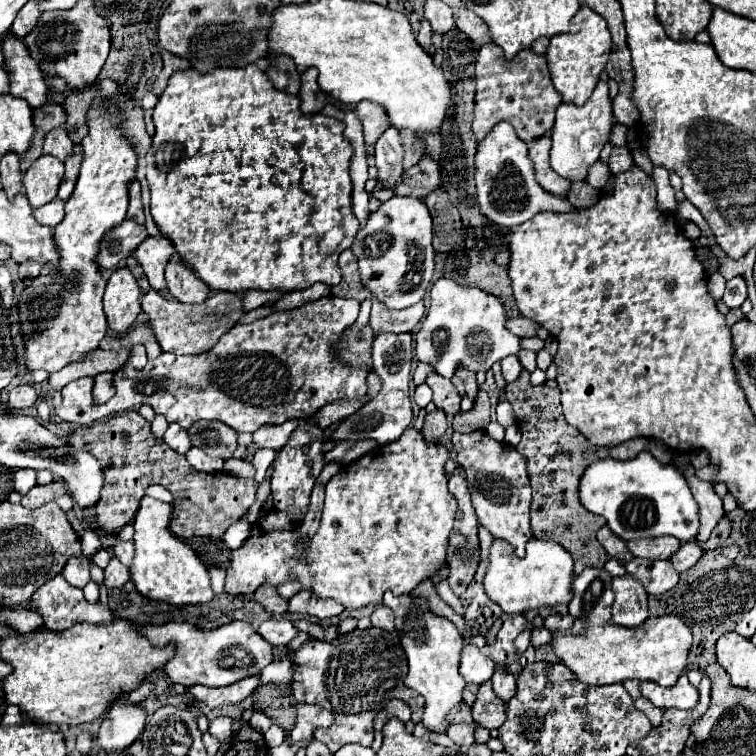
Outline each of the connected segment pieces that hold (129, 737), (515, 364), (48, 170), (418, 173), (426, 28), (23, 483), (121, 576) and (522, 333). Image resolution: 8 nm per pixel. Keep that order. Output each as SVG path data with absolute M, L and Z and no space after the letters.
M126 695L118 697L106 711L106 719L100 725L96 743L106 753L126 749L138 739L146 723L146 711L140 705L128 705Z
M508 355L508 357L504 357L504 359L500 361L500 365L502 365L504 379L506 379L508 383L512 383L514 379L518 379L518 377L520 377L520 373L522 373L522 369L524 369L516 355Z
M42 155L32 163L32 167L24 175L24 189L34 209L50 203L56 197L62 175L64 163L60 163L60 159L54 159L52 155Z
M424 157L418 165L410 167L404 173L404 179L396 187L396 195L424 199L426 195L430 195L438 187L440 187L438 163L434 159L430 159L430 157Z
M426 19L422 21L422 27L420 27L420 33L416 35L416 39L422 45L422 49L426 49L428 55L434 55L436 53L434 45L432 45L432 27L430 27L430 23Z
M18 469L14 471L14 489L20 495L26 495L36 485L36 471L34 469Z
M112 557L108 567L104 569L104 585L108 589L114 589L114 587L122 587L126 581L130 581L128 569L116 557Z
M516 317L516 319L506 321L506 329L518 337L534 337L538 331L538 323L534 323L528 317Z

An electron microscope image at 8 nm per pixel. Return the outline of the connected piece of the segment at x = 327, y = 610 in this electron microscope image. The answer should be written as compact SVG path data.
M300 591L298 595L294 595L290 599L288 611L296 613L296 615L312 615L318 619L326 619L326 617L340 615L344 611L344 607L340 603L330 603L328 599L316 597L316 595L312 595L312 591Z

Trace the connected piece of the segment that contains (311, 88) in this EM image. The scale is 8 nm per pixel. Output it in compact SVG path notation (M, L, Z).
M308 69L302 75L302 87L300 87L300 109L304 111L304 115L314 115L320 113L324 109L324 105L328 103L326 95L322 93L322 89L316 83L318 71L316 69Z

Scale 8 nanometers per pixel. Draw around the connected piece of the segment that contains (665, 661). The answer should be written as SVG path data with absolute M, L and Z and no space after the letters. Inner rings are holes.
M650 615L640 627L618 627L616 623L592 625L580 633L554 633L550 645L556 657L586 685L612 685L626 679L654 681L672 687L686 669L692 633L676 615Z

